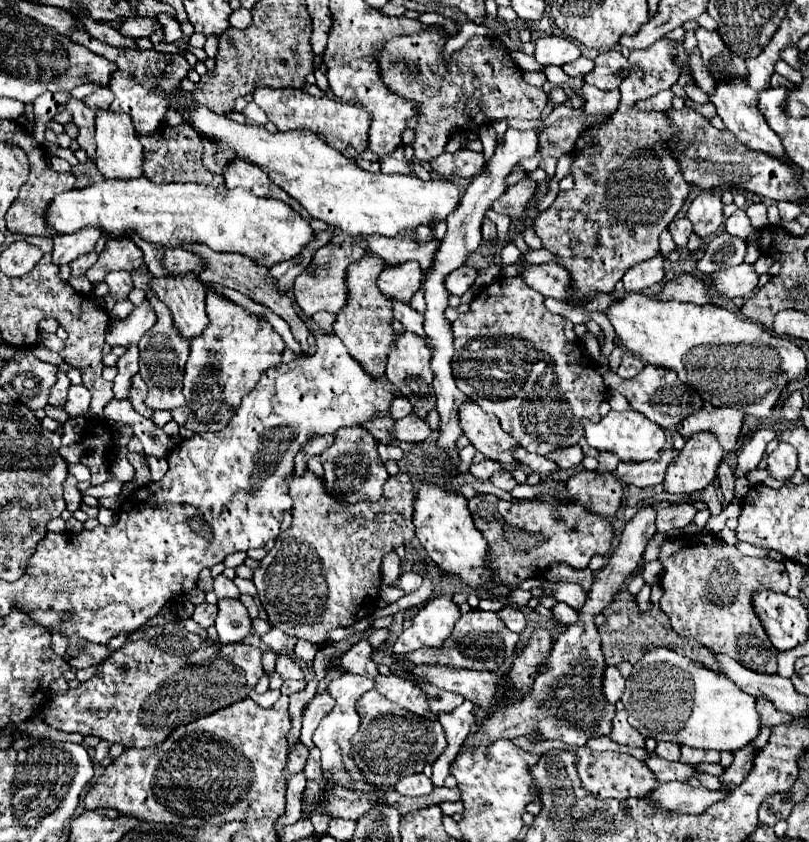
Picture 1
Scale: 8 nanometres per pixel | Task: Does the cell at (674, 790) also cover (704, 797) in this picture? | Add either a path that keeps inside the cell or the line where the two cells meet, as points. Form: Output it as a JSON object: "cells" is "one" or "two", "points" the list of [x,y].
{"cells":"one","points":[[689,799]]}

